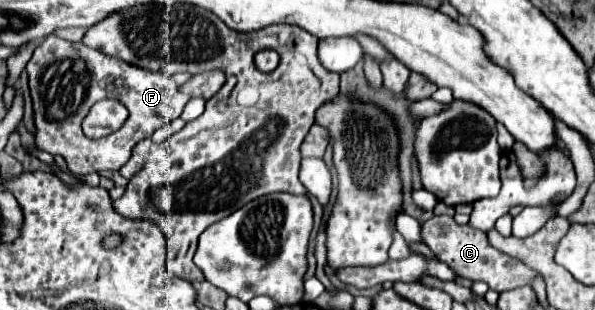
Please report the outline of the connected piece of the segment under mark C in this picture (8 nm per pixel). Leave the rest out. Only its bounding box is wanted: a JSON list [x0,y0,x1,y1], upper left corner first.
[421,215,537,293]

